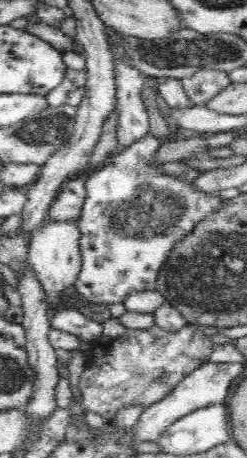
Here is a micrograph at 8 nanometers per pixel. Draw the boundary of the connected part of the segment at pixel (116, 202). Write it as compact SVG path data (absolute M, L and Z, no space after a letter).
M151 132L147 133L143 139L135 141L130 148L125 148L121 151L118 151L117 161L106 161L102 163L99 168L90 174L87 174L86 177L86 198L84 199L84 204L82 205L82 214L78 221L78 228L80 229L81 235L79 238L79 247L82 255L82 267L81 271L78 273L78 277L74 283L77 292L87 298L89 302L95 304L102 303L107 306L110 304L125 303L125 299L131 295L131 293L139 293L139 291L155 291L156 281L158 278L158 271L161 269L161 266L165 263L165 260L168 258L169 252L172 252L172 247L183 237L186 236L189 232L192 232L192 229L195 226L200 224L200 221L211 212L222 208L223 199L219 198L216 193L203 193L199 191L191 182L183 181L179 176L171 176L158 172L160 167L155 164L153 159L155 159L155 153L161 147L161 143L158 141L158 138L154 136Z

